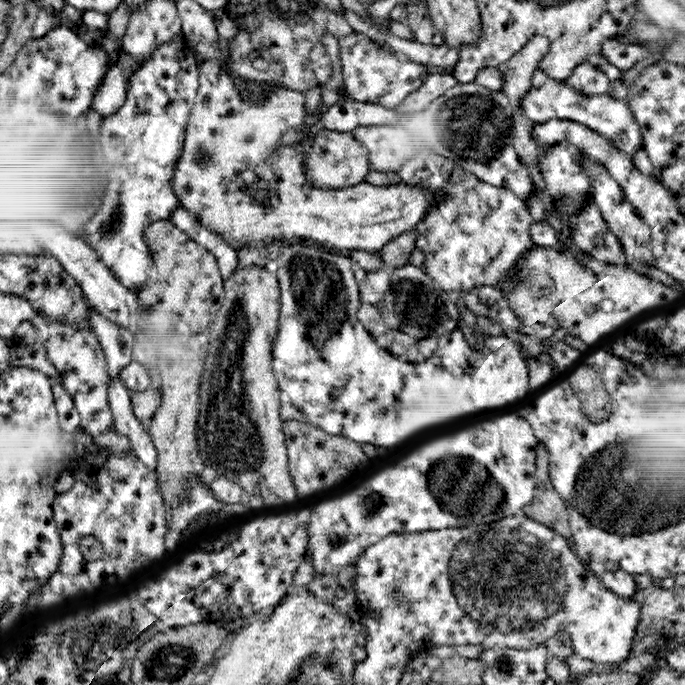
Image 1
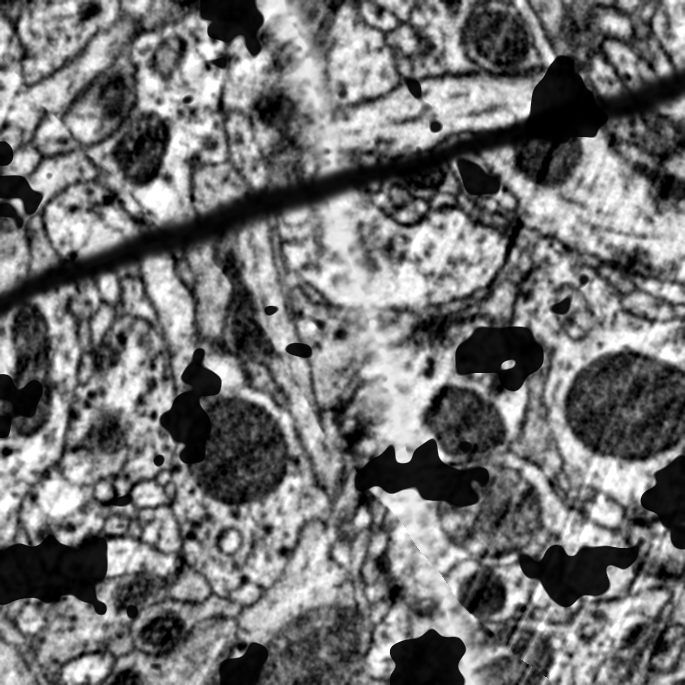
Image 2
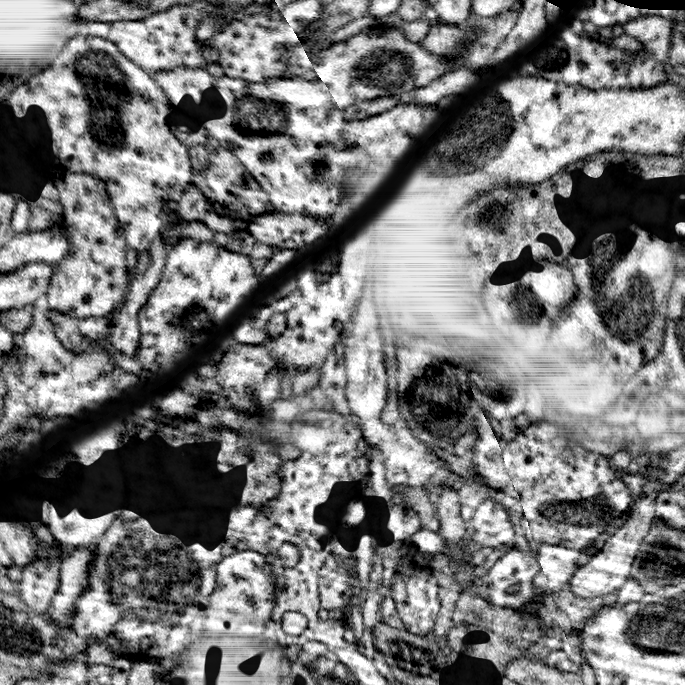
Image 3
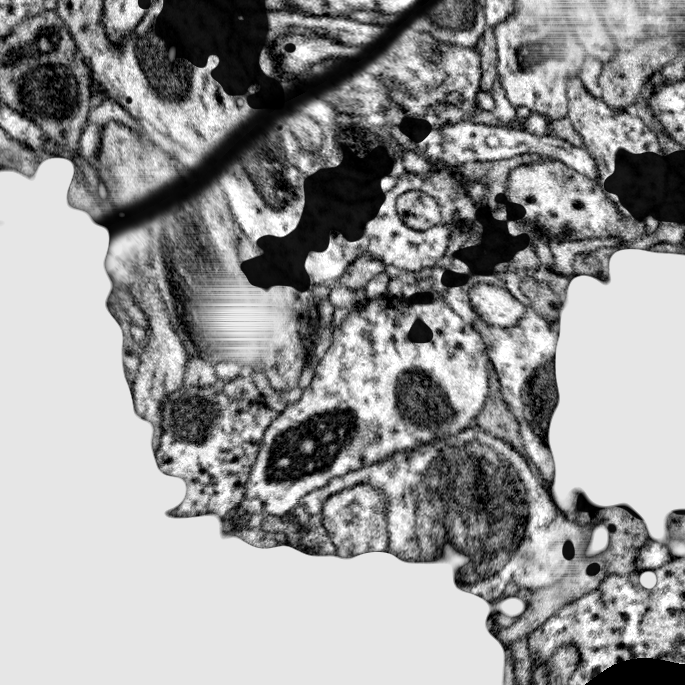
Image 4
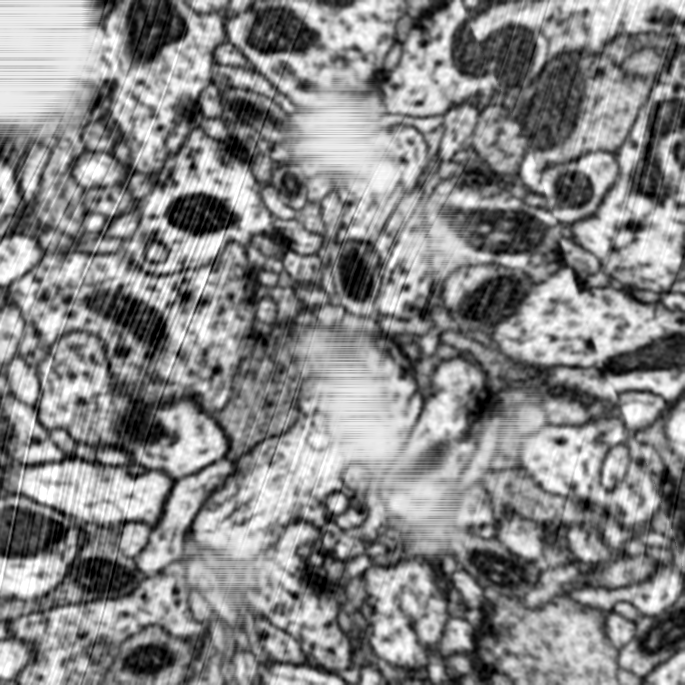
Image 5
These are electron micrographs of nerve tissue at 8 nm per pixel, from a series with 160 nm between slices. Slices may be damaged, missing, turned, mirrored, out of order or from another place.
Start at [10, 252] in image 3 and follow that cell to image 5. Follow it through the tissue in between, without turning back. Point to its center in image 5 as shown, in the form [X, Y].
[98, 170]

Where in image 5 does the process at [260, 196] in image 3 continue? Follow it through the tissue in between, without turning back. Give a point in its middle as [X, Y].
[223, 77]

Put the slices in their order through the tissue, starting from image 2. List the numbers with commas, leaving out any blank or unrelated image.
2, 1, 4, 3, 5

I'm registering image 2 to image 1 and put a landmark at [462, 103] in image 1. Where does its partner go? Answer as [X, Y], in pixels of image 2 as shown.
[489, 10]

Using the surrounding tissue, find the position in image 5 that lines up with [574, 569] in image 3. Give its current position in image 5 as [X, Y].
[658, 411]

